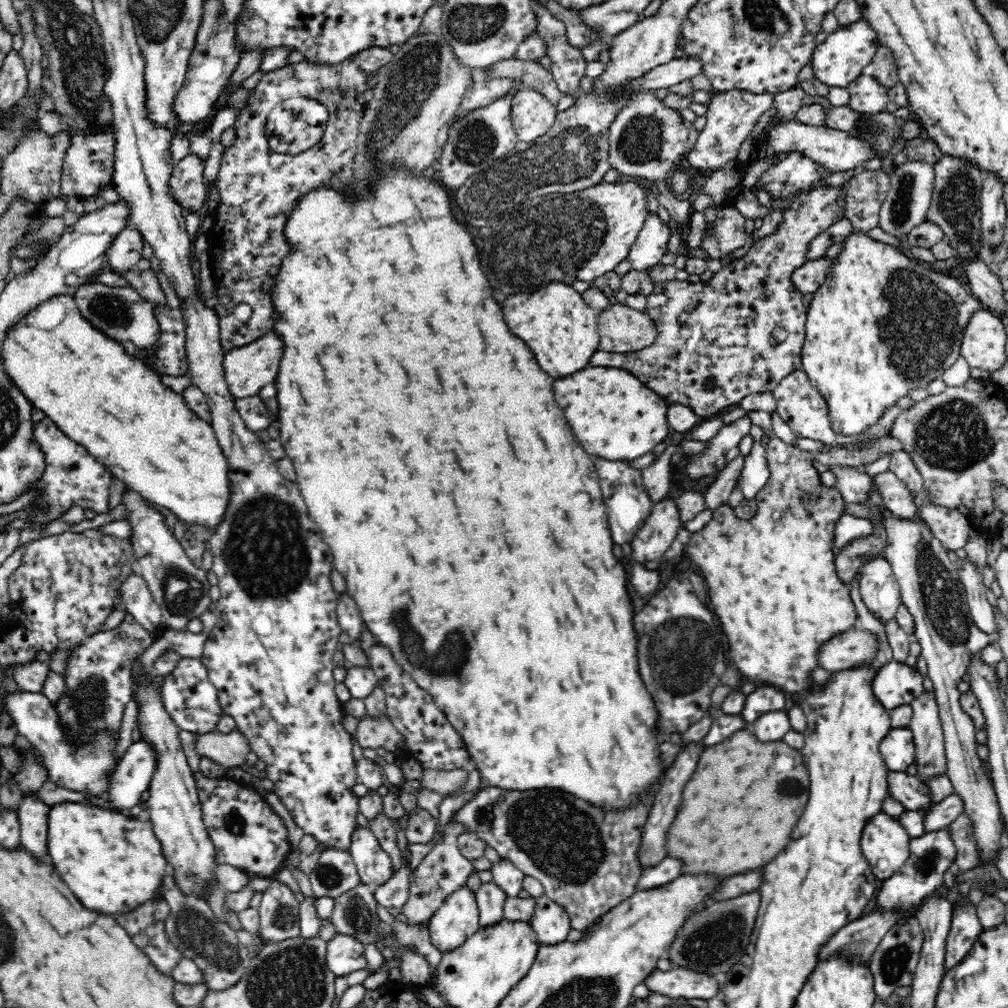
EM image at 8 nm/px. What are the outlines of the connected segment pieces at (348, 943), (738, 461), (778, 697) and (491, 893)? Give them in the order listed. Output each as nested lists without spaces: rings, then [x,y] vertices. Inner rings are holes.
[[[338,934],[335,940],[327,941],[326,962],[334,975],[345,976],[355,970],[365,970],[368,962],[364,948],[354,937]]]
[[[738,455],[730,460],[724,468],[716,475],[714,482],[709,486],[704,495],[704,505],[714,510],[723,504],[727,504],[730,493],[734,488],[741,470],[745,463],[744,455]]]
[[[770,685],[758,687],[748,696],[740,715],[744,717],[744,724],[749,727],[762,713],[784,709],[786,696],[783,691]]]
[[[493,881],[484,882],[475,894],[479,910],[480,927],[487,927],[505,918],[504,900],[508,899],[507,893],[500,889]]]

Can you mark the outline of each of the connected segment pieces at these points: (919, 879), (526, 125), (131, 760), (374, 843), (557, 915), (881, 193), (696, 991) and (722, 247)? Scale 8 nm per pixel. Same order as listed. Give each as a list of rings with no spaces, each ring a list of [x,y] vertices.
[[[947,828],[924,833],[920,839],[913,838],[909,842],[909,857],[902,868],[883,882],[880,892],[875,896],[870,909],[904,911],[918,906],[928,895],[932,895],[944,881],[944,872],[954,868],[956,845]]]
[[[524,87],[512,96],[511,121],[519,141],[529,144],[545,135],[556,115],[556,107],[534,89]]]
[[[144,739],[133,743],[120,759],[110,778],[105,799],[114,809],[129,810],[139,804],[143,792],[149,790],[156,772],[156,753]]]
[[[358,827],[354,830],[348,852],[357,866],[363,884],[382,886],[396,872],[393,870],[389,854],[369,829]]]
[[[546,894],[536,899],[536,908],[529,923],[542,945],[564,942],[572,929],[570,917],[564,907],[548,899]]]
[[[863,169],[862,173],[854,175],[844,184],[844,215],[852,224],[853,230],[867,232],[876,228],[879,223],[879,212],[891,185],[891,177],[881,169]]]
[[[678,966],[667,971],[656,969],[644,983],[650,992],[674,998],[713,999],[720,996],[720,985],[712,975]]]
[[[725,204],[717,208],[713,230],[701,238],[701,248],[712,259],[730,257],[730,254],[746,244],[746,217],[733,205]]]

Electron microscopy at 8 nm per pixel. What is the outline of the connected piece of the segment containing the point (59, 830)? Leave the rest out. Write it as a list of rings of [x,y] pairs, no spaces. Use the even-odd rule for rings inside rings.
[[[63,803],[51,808],[47,822],[48,854],[56,864],[54,868],[86,908],[115,916],[126,914],[161,891],[168,861],[162,855],[162,845],[147,817],[128,818],[128,815],[86,803]]]

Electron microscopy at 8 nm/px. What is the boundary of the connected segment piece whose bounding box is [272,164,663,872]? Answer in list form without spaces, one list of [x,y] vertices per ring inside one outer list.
[[[390,164],[376,170],[376,188],[372,188],[368,198],[358,202],[352,194],[342,198],[342,194],[327,186],[320,186],[302,196],[290,212],[282,232],[292,252],[284,256],[272,292],[275,311],[282,314],[273,330],[284,340],[284,356],[276,378],[279,441],[284,445],[286,457],[293,462],[296,483],[306,500],[308,512],[322,530],[322,538],[334,556],[334,566],[346,578],[345,592],[358,605],[364,624],[374,639],[390,649],[394,661],[430,694],[434,704],[446,715],[448,722],[462,737],[466,751],[470,753],[471,765],[482,779],[480,788],[475,792],[443,798],[439,806],[440,829],[434,833],[433,840],[426,844],[410,843],[408,847],[411,872],[415,871],[434,844],[444,838],[446,825],[453,815],[483,789],[498,787],[506,791],[526,791],[554,788],[574,794],[594,806],[622,811],[644,797],[663,774],[658,709],[638,672],[634,604],[628,596],[626,572],[612,552],[614,542],[608,530],[606,504],[602,500],[600,478],[594,462],[576,444],[562,410],[554,402],[554,380],[540,370],[530,348],[510,334],[502,318],[502,310],[492,298],[488,280],[480,268],[478,248],[474,246],[470,232],[452,218],[450,190],[440,183],[437,176],[426,179],[422,175],[407,170],[403,164]]]

